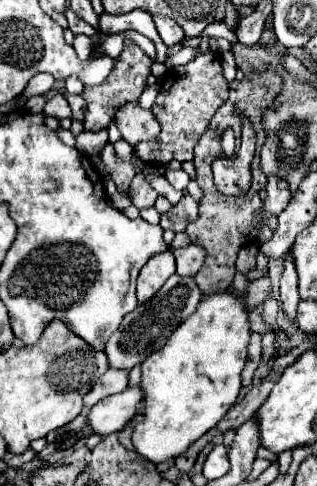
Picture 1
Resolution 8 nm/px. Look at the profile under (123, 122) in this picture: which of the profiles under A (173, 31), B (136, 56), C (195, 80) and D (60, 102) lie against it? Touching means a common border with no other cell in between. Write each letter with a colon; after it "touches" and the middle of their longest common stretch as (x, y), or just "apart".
A: apart
B: touches (122, 105)
C: touches (159, 130)
D: apart

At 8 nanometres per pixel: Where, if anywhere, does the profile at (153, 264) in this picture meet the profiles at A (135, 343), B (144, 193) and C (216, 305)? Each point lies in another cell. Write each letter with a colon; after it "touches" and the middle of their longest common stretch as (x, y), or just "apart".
A: touches (158, 289)
B: apart
C: apart

